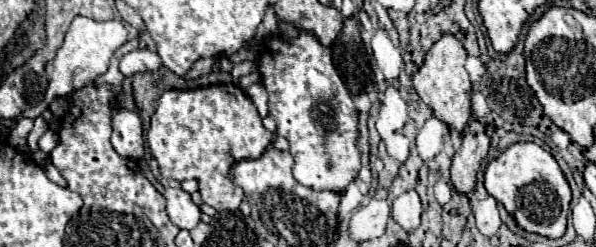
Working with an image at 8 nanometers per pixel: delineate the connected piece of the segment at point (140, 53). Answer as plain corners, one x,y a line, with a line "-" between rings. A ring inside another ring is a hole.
136,49
120,59
120,71
124,77
132,77
134,73
144,71
156,71
160,65
162,65
160,57
148,49

